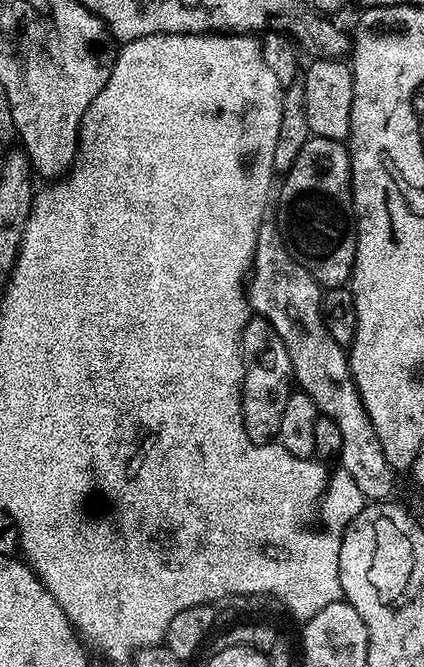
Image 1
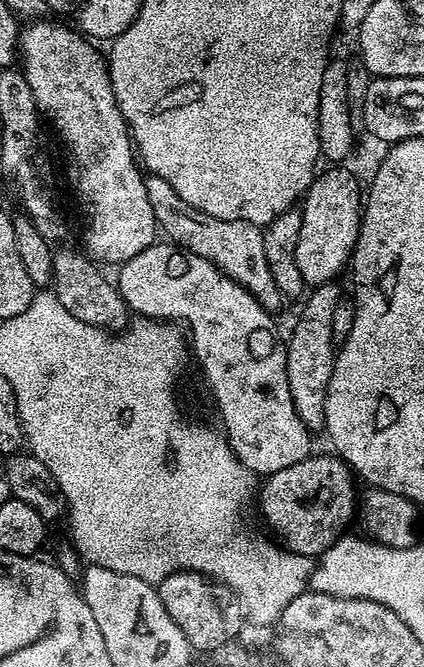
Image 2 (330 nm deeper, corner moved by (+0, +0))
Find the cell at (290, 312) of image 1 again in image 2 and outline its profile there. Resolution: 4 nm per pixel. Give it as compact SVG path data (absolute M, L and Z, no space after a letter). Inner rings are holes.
M149 175L147 181L146 198L150 198L156 227L163 235L164 232L168 235L165 237L171 243L186 252L198 254L198 258L206 258L206 262L214 265L223 276L229 276L231 280L241 284L263 308L275 310L282 303L278 282L274 282L274 274L270 274L270 265L266 263L266 246L261 225L245 220L219 220L207 216L204 212L193 210L172 189L168 180Z

